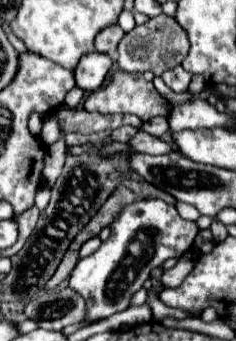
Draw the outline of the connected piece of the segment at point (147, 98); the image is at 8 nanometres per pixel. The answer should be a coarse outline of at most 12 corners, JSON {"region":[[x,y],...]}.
{"region":[[115,71],[85,99],[87,111],[143,121],[169,103],[141,73]]}

